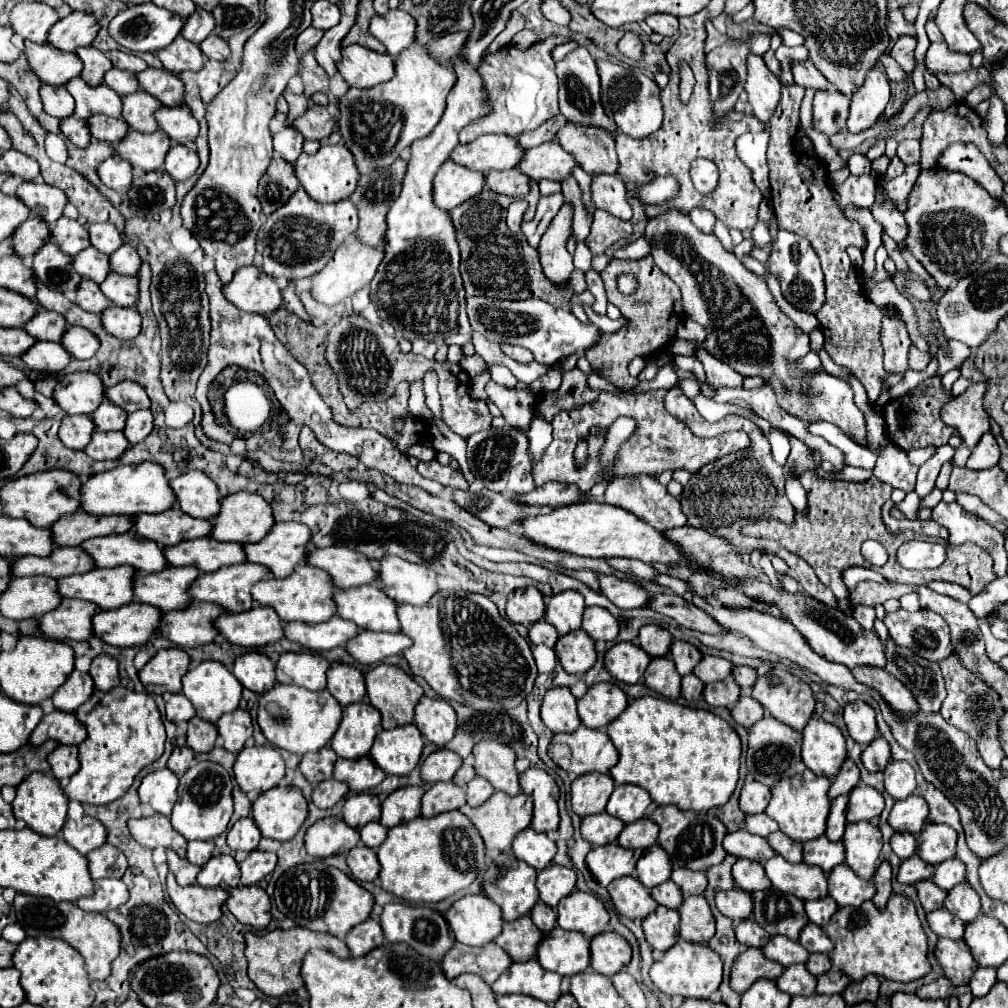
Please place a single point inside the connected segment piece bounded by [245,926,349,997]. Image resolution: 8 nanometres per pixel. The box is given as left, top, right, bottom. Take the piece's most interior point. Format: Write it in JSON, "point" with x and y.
{"point":[275,959]}

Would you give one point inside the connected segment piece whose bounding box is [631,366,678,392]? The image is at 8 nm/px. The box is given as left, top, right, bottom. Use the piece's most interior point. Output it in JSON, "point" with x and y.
{"point":[666,378]}

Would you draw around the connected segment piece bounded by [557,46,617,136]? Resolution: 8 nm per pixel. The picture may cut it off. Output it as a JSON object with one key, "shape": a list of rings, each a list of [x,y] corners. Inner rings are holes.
{"shape":[[[579,46],[563,62],[557,62],[557,78],[559,78],[559,108],[569,122],[575,122],[579,126],[599,126],[603,130],[609,130],[613,136],[617,136],[615,122],[607,118],[601,106],[601,98],[599,98],[601,84],[599,84],[597,64],[585,46]]]}

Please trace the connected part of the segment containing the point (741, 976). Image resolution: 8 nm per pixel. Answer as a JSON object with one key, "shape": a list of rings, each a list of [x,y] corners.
{"shape":[[[747,948],[735,958],[731,968],[731,988],[743,994],[755,980],[777,980],[779,974],[783,974],[783,966],[779,966],[779,962],[771,962],[759,948]]]}

